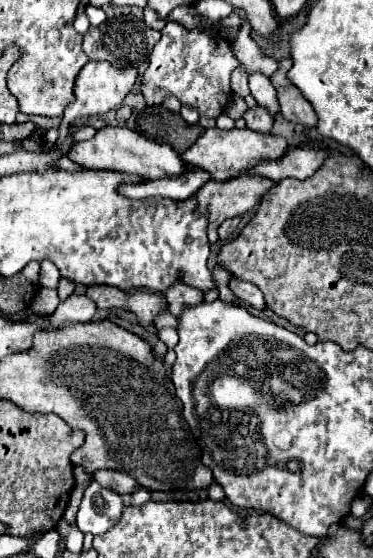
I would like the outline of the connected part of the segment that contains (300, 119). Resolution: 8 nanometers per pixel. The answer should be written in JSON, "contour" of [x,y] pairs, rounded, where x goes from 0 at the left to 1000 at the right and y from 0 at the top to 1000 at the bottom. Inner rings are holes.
{"contour":[[[759,104],[759,108],[748,108],[743,129],[727,136],[727,147],[737,151],[737,158],[753,158],[753,204],[759,204],[759,211],[769,211],[780,219],[839,229],[850,222],[845,197],[812,176],[812,168],[769,143],[775,122],[780,122],[780,108]]]}

